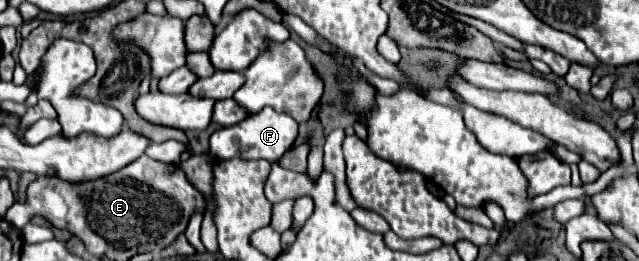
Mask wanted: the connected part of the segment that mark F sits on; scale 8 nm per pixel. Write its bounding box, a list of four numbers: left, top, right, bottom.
[209,108,297,162]

